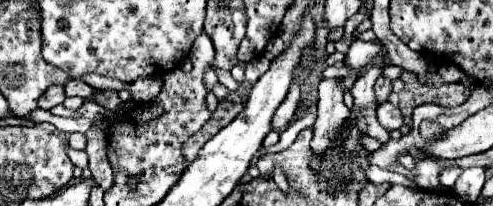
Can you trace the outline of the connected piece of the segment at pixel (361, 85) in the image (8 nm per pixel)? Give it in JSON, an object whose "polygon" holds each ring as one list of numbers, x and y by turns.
{"polygon":[[371,65,367,69,361,71,359,79,355,81,353,89,351,89,351,95,355,99,353,103,353,119,355,119,355,125,361,127,363,133,387,143,389,141,389,133,387,129,381,127,381,123,377,121,375,117,375,107,377,107,377,97,375,97,375,91,373,91,373,85,377,81,377,77,381,75,381,67,377,65]]}

